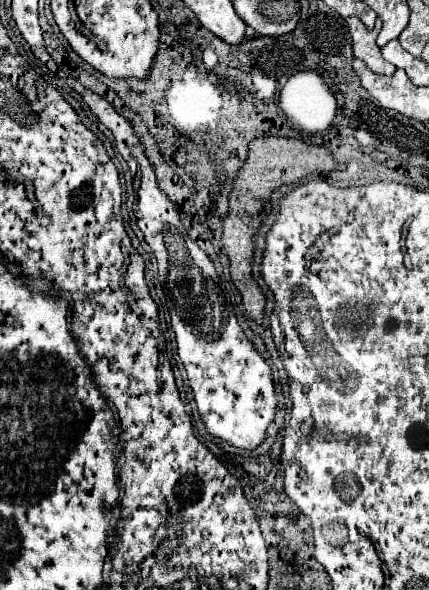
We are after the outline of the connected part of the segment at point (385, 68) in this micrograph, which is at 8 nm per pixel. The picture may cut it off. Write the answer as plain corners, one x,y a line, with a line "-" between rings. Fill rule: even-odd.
347,17
345,23
347,23
347,29
349,29
351,39
353,39
353,55
357,59
361,59
373,73
393,75
395,67
381,57
381,49
375,43
379,29
381,29
381,23
377,23
375,29
371,29
371,31
357,17

